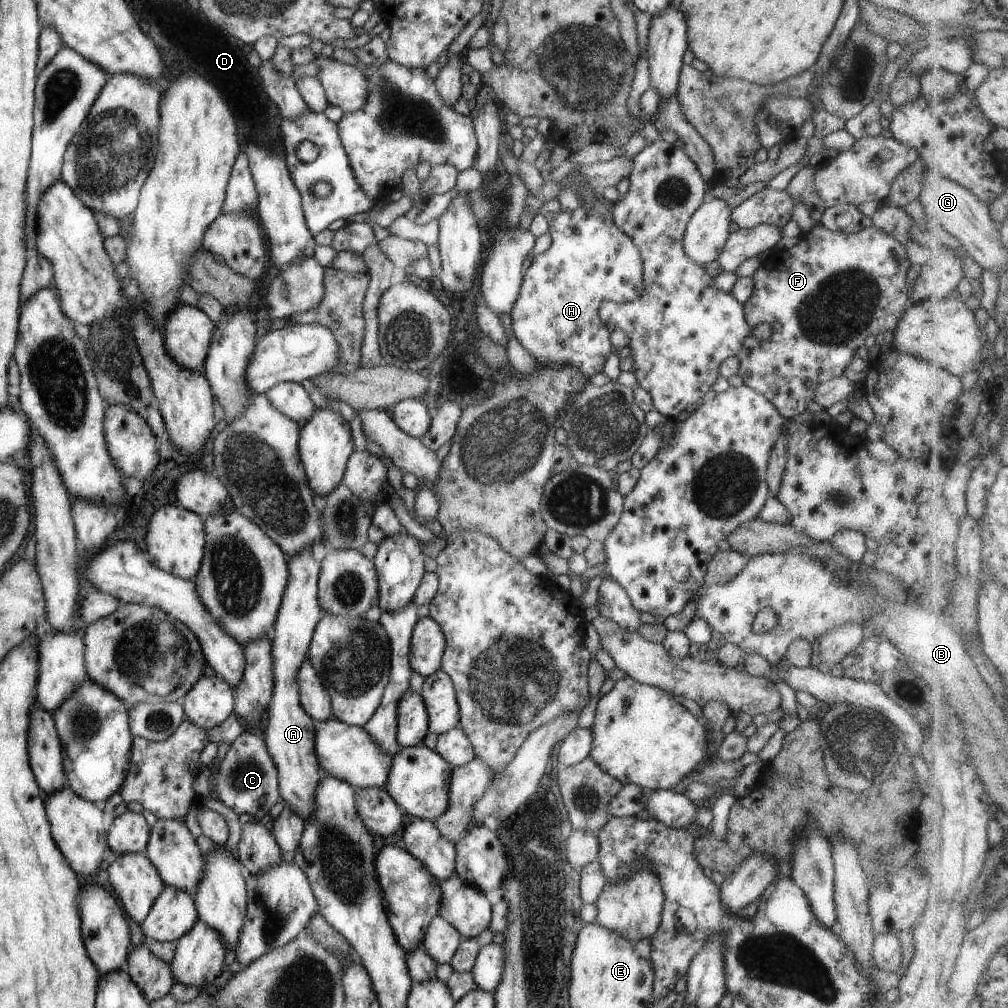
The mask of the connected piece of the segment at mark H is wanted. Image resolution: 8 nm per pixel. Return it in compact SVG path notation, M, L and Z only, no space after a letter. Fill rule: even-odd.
M584 204L572 212L556 214L549 222L548 232L552 237L551 246L545 252L533 255L531 265L523 274L522 286L511 312L513 334L536 363L574 366L588 378L589 383L592 376L602 371L604 362L614 351L610 330L598 314L600 306L606 301L626 303L638 299L644 290L642 254L630 236L615 224L608 226L605 218L594 214L594 210Z

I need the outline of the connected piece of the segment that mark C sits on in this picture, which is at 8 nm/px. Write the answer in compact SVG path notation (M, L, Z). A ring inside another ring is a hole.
M247 729L238 734L238 738L234 738L224 759L212 767L213 771L218 768L213 792L217 792L218 800L241 818L261 822L269 814L270 808L280 800L277 768L268 754L266 742Z

